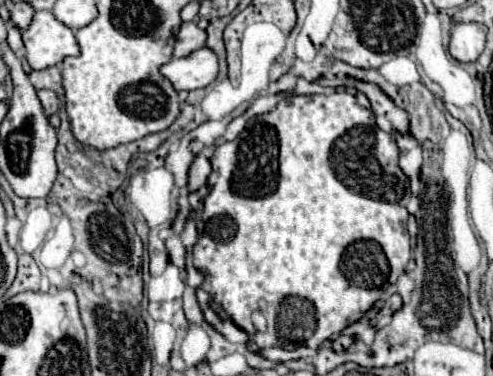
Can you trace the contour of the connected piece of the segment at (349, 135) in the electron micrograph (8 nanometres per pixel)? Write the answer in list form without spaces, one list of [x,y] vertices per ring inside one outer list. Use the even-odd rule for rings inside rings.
[[[332,92],[330,96],[326,94],[292,96],[282,100],[276,106],[276,110],[250,118],[244,132],[236,140],[218,146],[210,160],[212,168],[216,168],[218,172],[218,180],[204,200],[204,210],[202,210],[204,232],[194,246],[194,266],[204,276],[202,288],[212,296],[212,300],[216,300],[224,308],[224,311],[215,302],[212,302],[212,308],[221,318],[227,318],[228,314],[228,318],[232,318],[236,326],[246,330],[250,338],[258,338],[260,348],[270,348],[270,346],[280,346],[288,350],[296,346],[318,348],[324,340],[336,338],[348,324],[362,318],[374,306],[374,302],[380,300],[382,288],[388,282],[396,282],[396,278],[400,276],[400,272],[404,272],[410,260],[410,236],[406,230],[406,220],[410,216],[406,210],[406,204],[410,200],[410,180],[398,166],[398,146],[394,138],[370,124],[374,124],[374,112],[370,108],[360,106],[356,102],[356,96],[348,92]],[[254,310],[262,310],[268,320],[268,330],[264,334],[258,332],[250,320]]]

